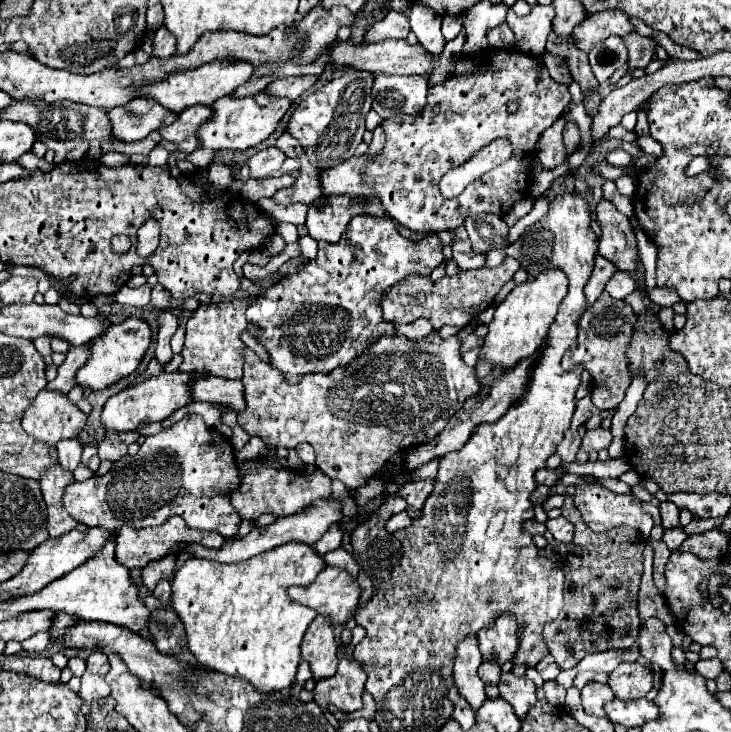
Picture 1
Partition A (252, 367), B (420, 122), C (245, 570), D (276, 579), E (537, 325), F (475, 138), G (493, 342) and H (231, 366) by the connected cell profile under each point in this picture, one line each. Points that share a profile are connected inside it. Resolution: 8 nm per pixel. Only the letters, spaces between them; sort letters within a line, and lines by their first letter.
A
B F
C D
E G
H

